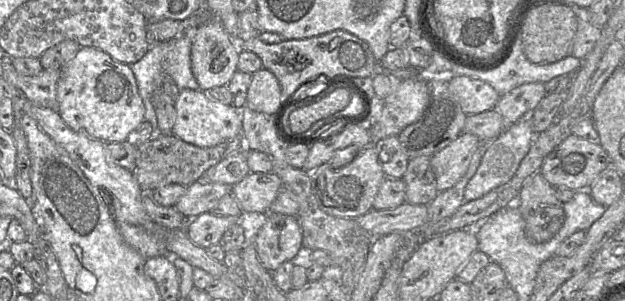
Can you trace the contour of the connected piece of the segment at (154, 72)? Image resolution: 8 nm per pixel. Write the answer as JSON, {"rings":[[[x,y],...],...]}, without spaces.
{"rings":[[[183,34],[171,40],[156,42],[140,60],[130,65],[144,103],[144,119],[152,125],[155,134],[157,133],[157,117],[151,103],[151,96],[156,90],[161,89],[164,77],[169,75],[180,90],[185,88],[199,90],[199,85],[191,70],[191,46],[191,34]]]}

